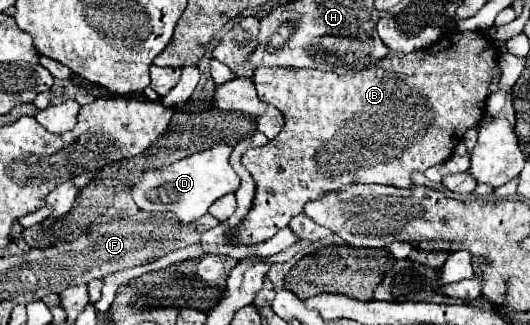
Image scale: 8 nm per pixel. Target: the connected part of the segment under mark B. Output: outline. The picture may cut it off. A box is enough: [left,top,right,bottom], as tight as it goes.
[236,30,500,244]

